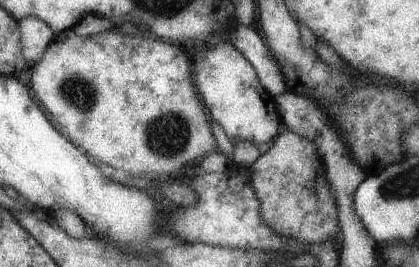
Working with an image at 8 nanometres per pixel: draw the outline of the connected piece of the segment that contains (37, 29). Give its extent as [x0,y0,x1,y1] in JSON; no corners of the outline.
[17,16,53,62]

